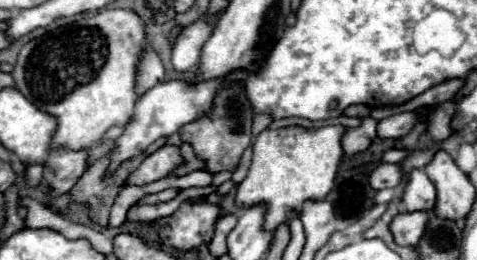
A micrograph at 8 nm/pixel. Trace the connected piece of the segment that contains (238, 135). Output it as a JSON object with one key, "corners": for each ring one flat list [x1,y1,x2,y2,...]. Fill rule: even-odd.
{"corners":[[239,85,225,87,217,97,215,97,215,107,211,117,201,117,199,121,193,121,185,127,181,127,181,139,191,143,195,153,207,163,209,173,219,173,219,171,235,171,239,165,239,159,247,147,251,147,251,119,253,119,253,109,249,107,245,93]]}

